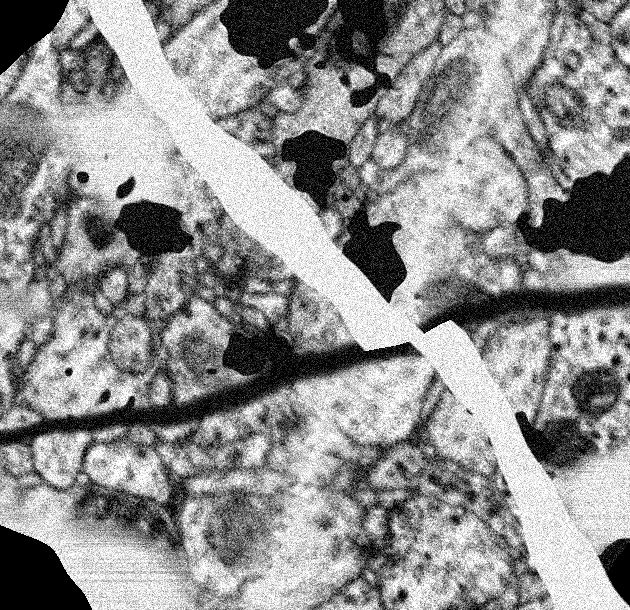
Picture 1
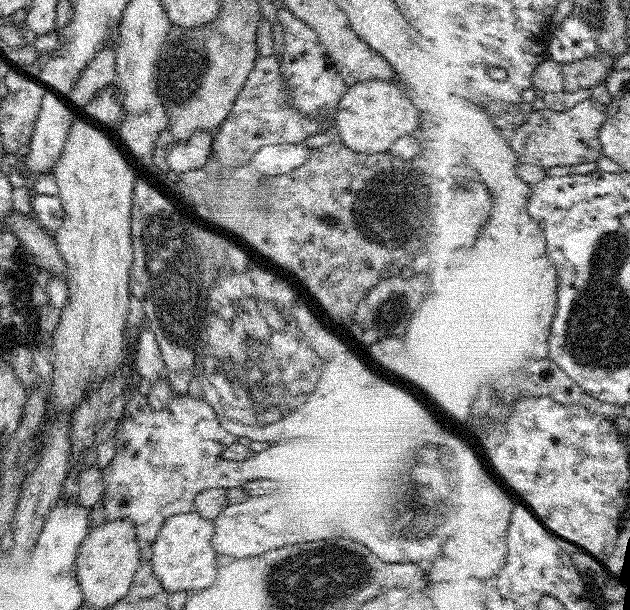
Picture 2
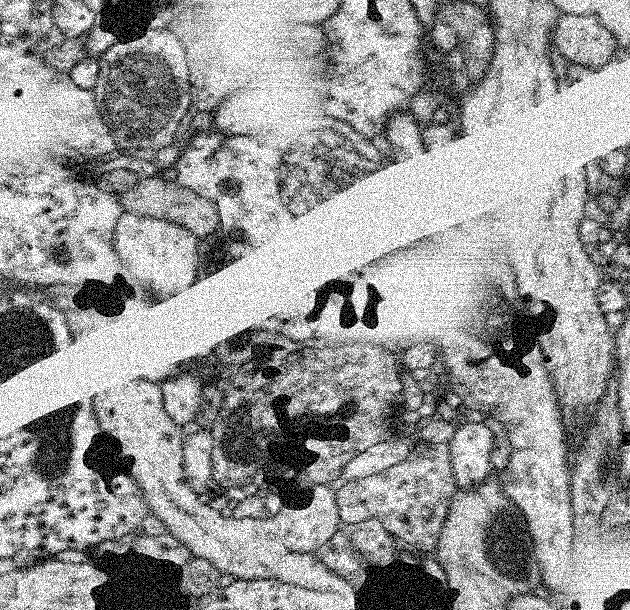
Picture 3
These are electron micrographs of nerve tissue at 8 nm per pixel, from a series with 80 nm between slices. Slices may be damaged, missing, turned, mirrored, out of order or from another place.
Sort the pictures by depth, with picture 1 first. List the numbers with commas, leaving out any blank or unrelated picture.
1, 2, 3

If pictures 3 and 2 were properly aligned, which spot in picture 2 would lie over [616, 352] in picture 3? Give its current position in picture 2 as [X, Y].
[65, 159]

